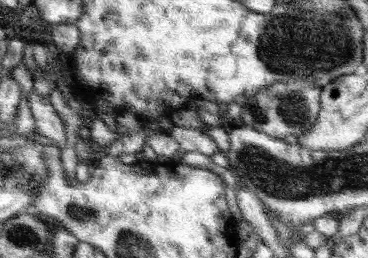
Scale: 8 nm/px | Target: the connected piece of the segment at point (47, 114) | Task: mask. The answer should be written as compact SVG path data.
M33 90L28 95L28 107L36 120L36 134L46 136L54 146L65 145L64 122L56 114L49 99L44 99Z

